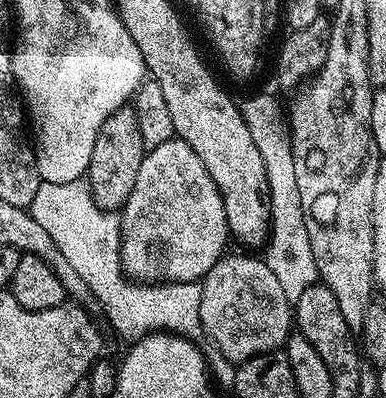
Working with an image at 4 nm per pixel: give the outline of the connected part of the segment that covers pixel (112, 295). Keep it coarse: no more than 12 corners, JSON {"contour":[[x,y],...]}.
{"contour":[[85,179],[38,186],[54,238],[127,342],[205,341],[201,283],[129,280]]}

